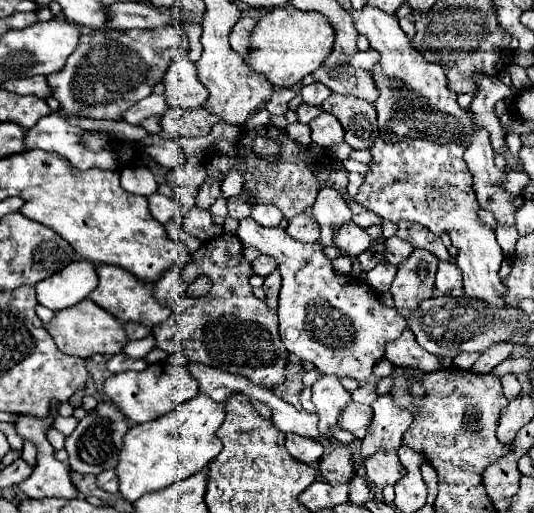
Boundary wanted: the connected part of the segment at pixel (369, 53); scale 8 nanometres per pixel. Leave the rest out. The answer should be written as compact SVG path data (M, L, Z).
M369 48L369 50L363 50L363 52L359 50L359 52L351 58L349 66L361 68L361 70L371 70L375 62L379 62L379 54L377 54L373 48Z

